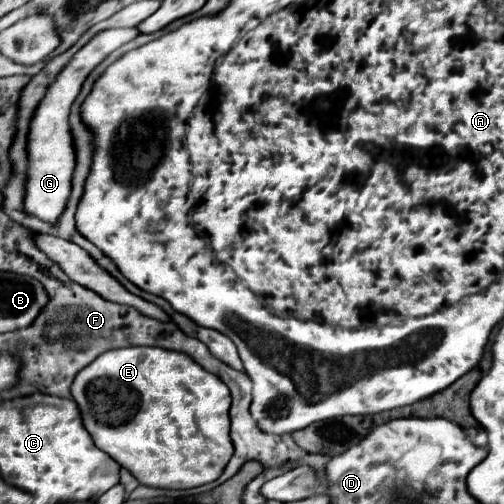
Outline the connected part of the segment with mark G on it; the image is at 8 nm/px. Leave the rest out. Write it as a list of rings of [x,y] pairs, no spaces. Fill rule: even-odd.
[[[113,28],[99,32],[93,36],[79,52],[73,54],[69,64],[57,74],[57,80],[49,84],[45,96],[41,98],[41,104],[37,106],[37,112],[33,114],[33,120],[29,122],[29,164],[27,164],[27,182],[25,182],[25,210],[45,222],[57,222],[61,212],[65,210],[67,198],[71,194],[71,176],[75,168],[75,148],[73,148],[73,136],[69,132],[69,108],[73,100],[77,98],[81,84],[89,76],[89,72],[115,48],[127,44],[137,36],[137,28]]]

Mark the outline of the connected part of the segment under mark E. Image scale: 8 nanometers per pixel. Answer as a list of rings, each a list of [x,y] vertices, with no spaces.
[[[151,346],[103,352],[75,376],[71,396],[97,448],[109,454],[121,468],[127,468],[143,486],[171,490],[203,486],[217,480],[229,456],[233,456],[233,442],[229,438],[229,388],[225,388],[217,376],[205,372],[191,356],[183,356],[181,352]]]

